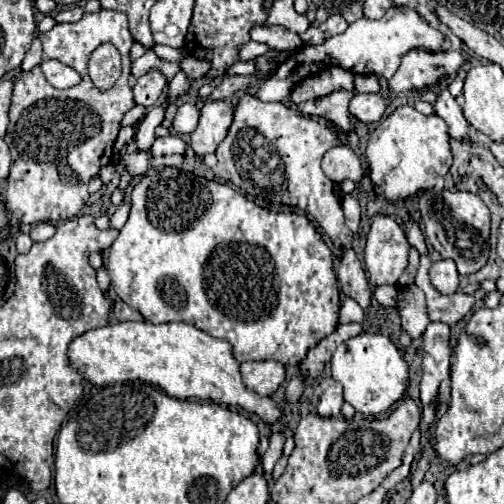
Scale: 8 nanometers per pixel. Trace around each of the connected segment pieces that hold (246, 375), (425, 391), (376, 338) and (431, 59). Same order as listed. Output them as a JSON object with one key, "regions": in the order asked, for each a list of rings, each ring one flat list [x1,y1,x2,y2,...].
{"regions":[[[276,361,240,363,240,373,246,389,258,395,272,395,284,383,284,371,284,365]],[[430,323,422,335,422,405,434,403,438,387,450,377,450,327,446,323]],[[360,333,344,343,340,343,330,361,332,377,342,383,344,399,366,417,378,417,386,413,408,387,408,365,400,357,396,345,380,333]],[[424,47,410,49,402,57,402,65,388,81,392,91,422,91,434,87,444,77,452,77,464,65,460,51,430,51]]]}

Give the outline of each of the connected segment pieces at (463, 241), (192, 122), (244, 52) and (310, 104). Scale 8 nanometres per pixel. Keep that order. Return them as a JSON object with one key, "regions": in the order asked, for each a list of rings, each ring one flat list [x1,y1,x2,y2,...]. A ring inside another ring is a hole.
{"regions":[[[428,191,418,195,420,215,426,223,426,241,440,251,444,259,454,259,460,275,470,275,482,269,488,261,490,245,490,211,484,201,468,191],[458,245,458,247,456,247]],[[182,103,174,115,174,121,172,121,172,129,176,133,192,133,198,125,198,117,200,117,200,111,198,111,198,105,192,105,192,103]],[[250,41,246,45,240,47,240,59,242,61,248,61,248,59,254,59,258,55,264,55,270,47,266,43,256,43,256,41]],[[336,91,326,97,320,97,316,101,306,101,298,105,300,113,318,115,328,121,332,121,336,127,340,127,344,133,350,133,350,113,348,113,348,101,354,97,354,91]]]}

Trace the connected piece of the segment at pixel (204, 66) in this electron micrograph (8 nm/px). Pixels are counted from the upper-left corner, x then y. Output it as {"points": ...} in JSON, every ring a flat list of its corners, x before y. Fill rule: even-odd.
{"points":[[186,57,186,59,180,63,180,69,182,69,188,77,192,77,192,79,200,79,202,75,208,73,210,65,208,65,208,61,200,61,200,59,196,59,196,57]]}

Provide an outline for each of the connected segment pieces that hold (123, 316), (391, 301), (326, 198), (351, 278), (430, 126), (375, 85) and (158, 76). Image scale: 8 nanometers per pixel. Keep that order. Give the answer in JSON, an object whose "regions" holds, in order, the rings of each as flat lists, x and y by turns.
{"regions":[[[120,299,114,303,112,313,116,315,118,321,142,321,142,315,136,309,132,309,130,305,126,305,124,301,120,301]],[[385,285,377,287,373,292,373,297,383,306,397,306,398,290,395,286]],[[242,95,236,103,228,135,216,149,218,165,214,173,218,179,246,191,246,195,276,205,298,205,300,211,308,213,320,225,334,245,352,249,352,231,344,225,340,197,320,167,324,153,336,145,340,145,338,135,318,119,296,115,294,109,282,103,262,103,254,95]],[[342,249,342,261,340,261,340,269,338,269,338,281,342,287,342,293,346,297,352,297,360,303,360,307,368,307,370,299,372,299,372,291,366,279,366,273,362,269,360,259,356,259,354,249,352,251,344,251]],[[398,107,370,135,366,159,368,179,372,181,378,197,384,195,386,201,400,207,404,199,414,197,418,191,434,187,436,181,448,173,452,165,448,127,438,115,426,117,414,107]],[[354,75,354,83,356,83,358,93,378,93,380,91,380,83,376,75]],[[158,69,148,71,144,77,138,77,138,81,134,85,136,103,144,105,144,107,152,107,158,101,160,93,166,85,168,85,168,81,162,75,162,71,158,71]]]}

